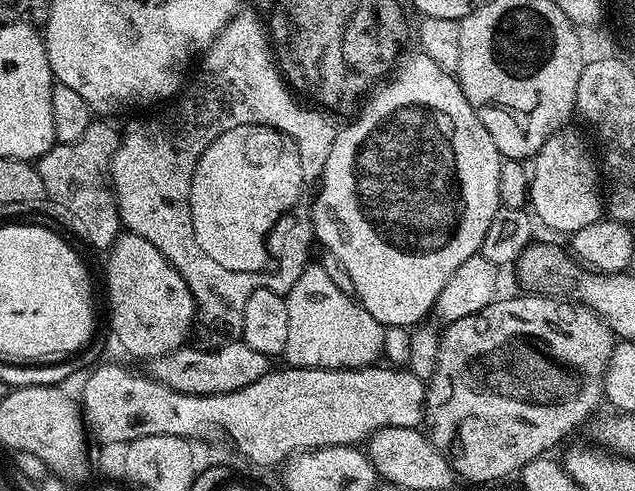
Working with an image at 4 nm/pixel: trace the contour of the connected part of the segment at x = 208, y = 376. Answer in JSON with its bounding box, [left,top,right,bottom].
[148,338,271,396]

